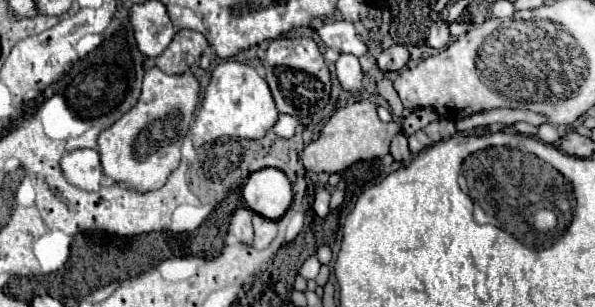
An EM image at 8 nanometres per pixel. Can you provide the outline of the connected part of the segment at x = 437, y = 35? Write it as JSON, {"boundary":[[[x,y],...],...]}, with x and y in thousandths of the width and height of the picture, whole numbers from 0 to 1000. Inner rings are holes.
{"boundary":[[[736,62],[723,81],[723,107],[719,107],[719,147],[729,160],[743,160],[756,140],[760,114],[753,94],[753,68],[750,62]]]}

